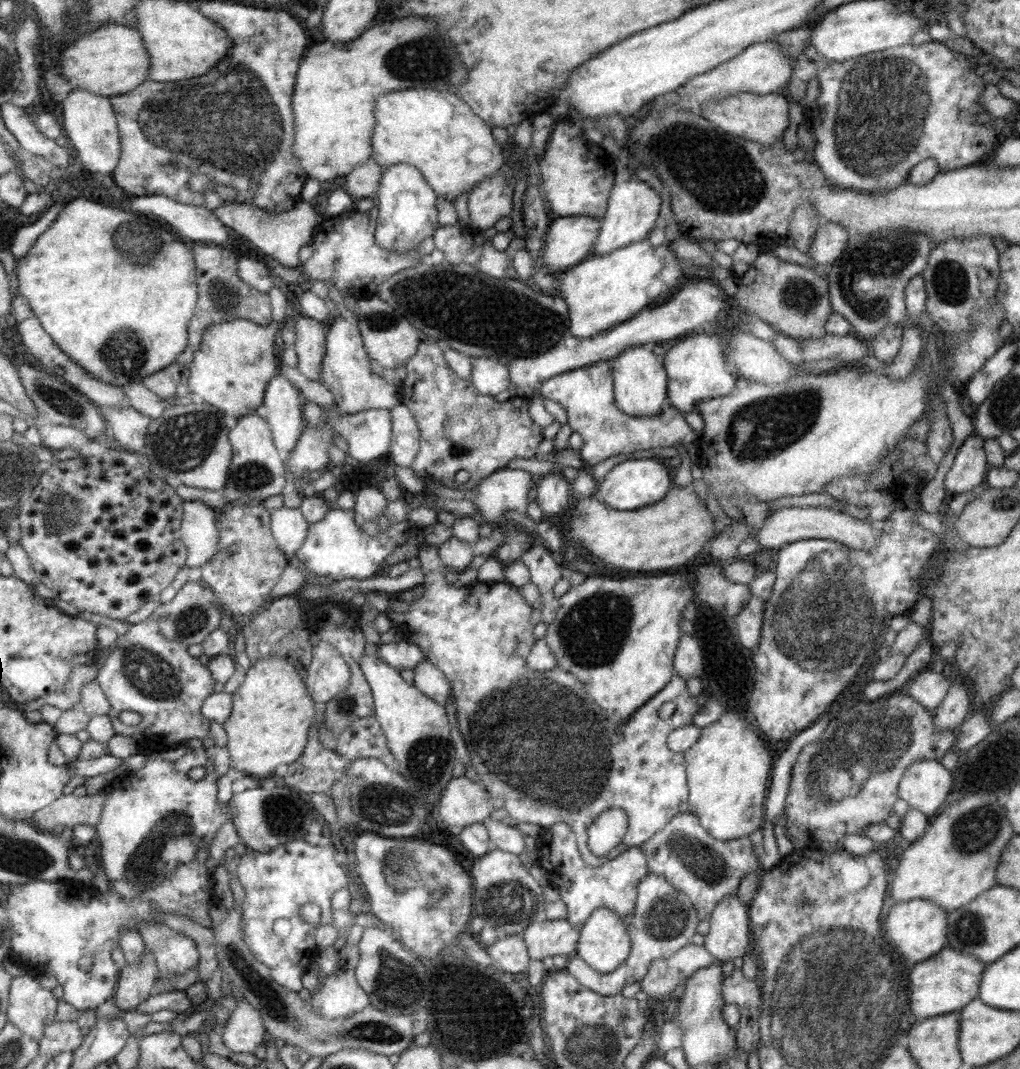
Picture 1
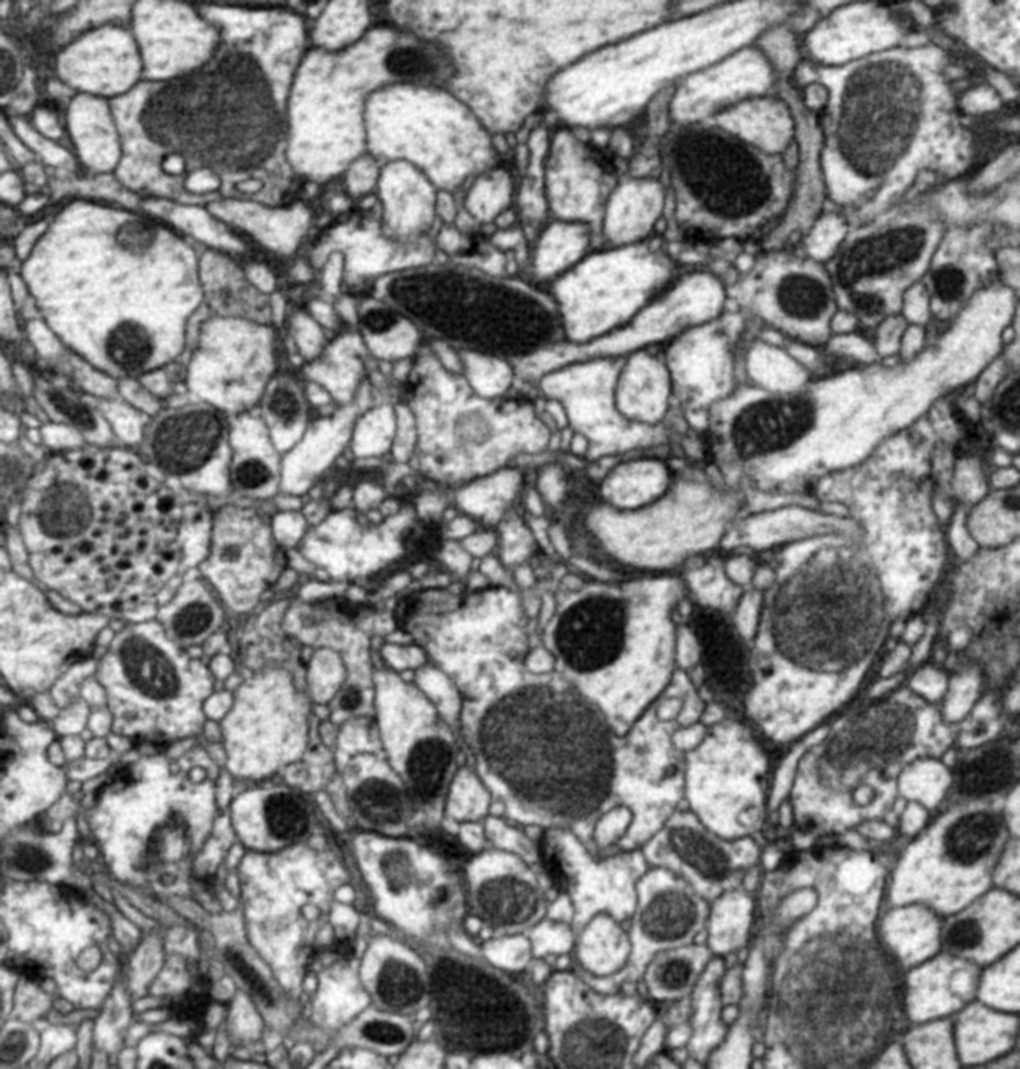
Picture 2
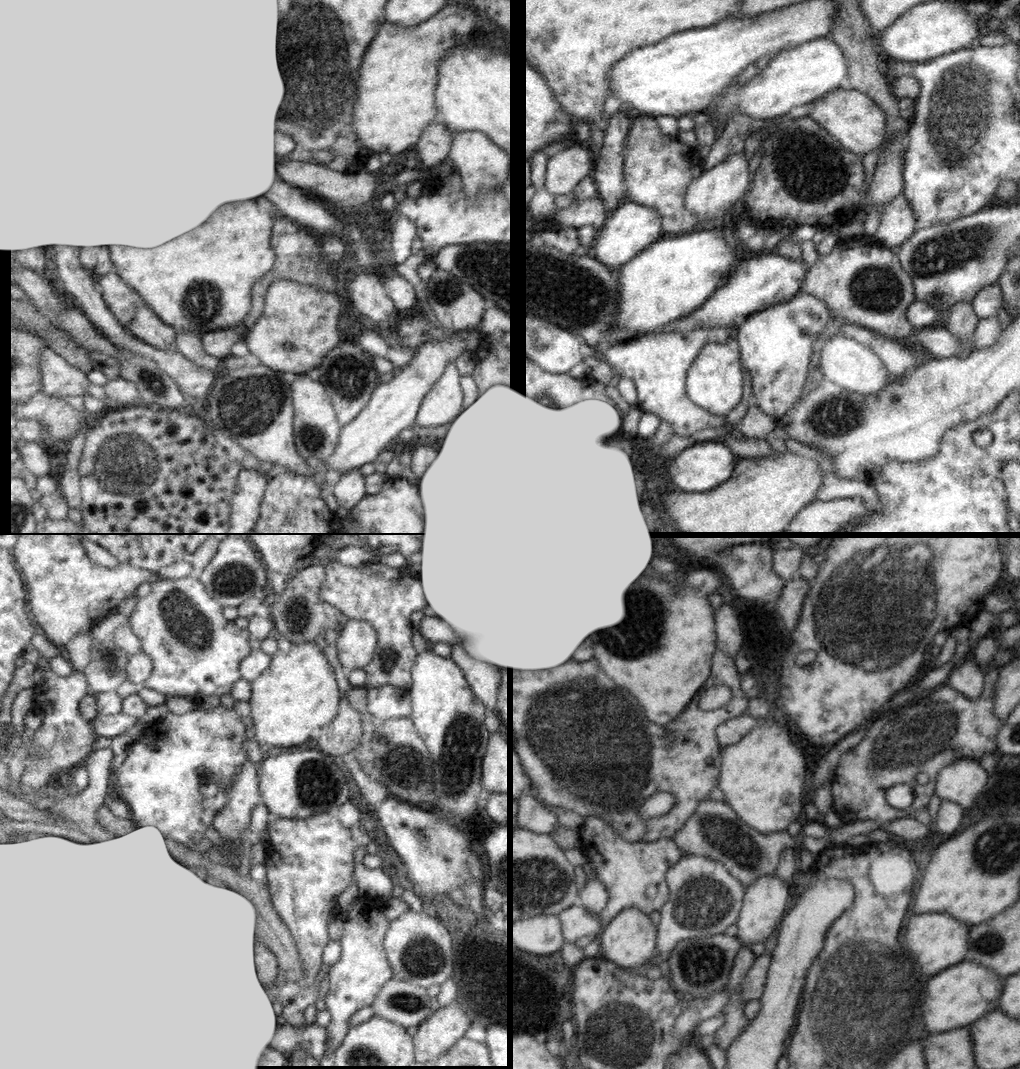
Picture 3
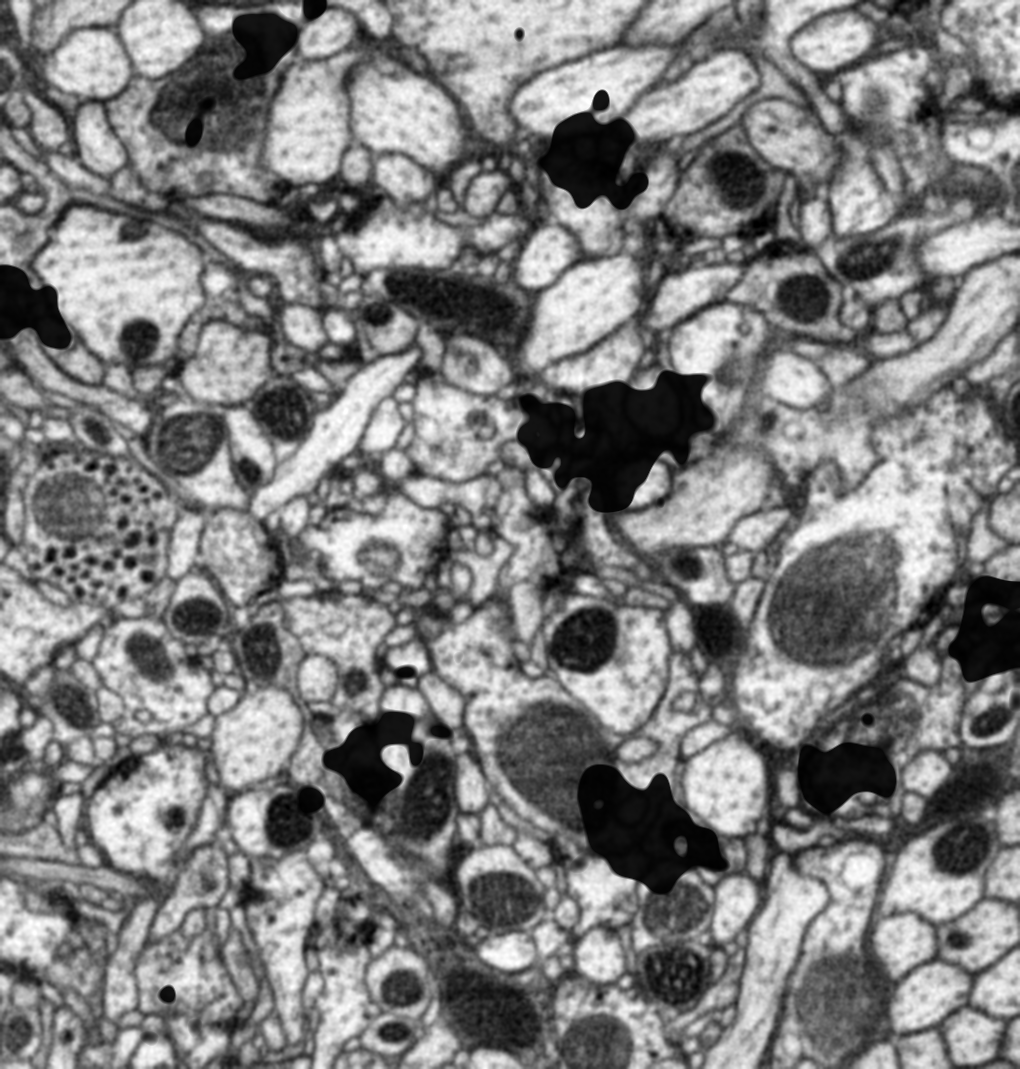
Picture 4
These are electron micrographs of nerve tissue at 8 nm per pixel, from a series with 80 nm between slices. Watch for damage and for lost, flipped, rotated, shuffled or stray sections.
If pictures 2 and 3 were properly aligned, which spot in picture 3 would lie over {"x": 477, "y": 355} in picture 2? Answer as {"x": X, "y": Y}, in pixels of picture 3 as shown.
{"x": 548, "y": 331}

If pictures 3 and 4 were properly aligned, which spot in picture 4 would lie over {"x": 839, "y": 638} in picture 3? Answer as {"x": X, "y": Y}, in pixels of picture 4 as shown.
{"x": 796, "y": 640}

